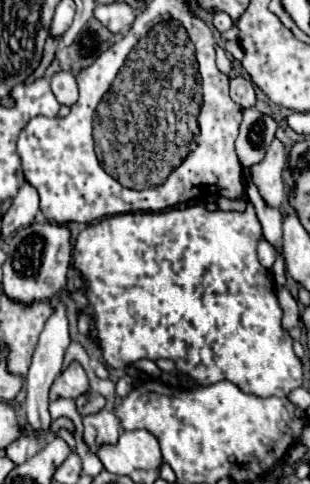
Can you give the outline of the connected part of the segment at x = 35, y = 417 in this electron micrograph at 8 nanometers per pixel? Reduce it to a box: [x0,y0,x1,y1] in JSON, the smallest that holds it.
[25,302,69,430]

